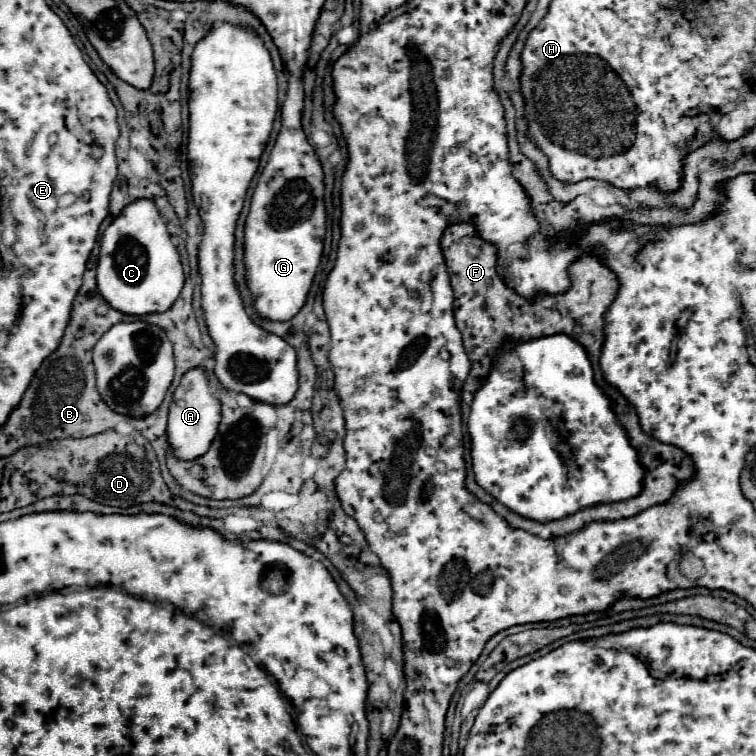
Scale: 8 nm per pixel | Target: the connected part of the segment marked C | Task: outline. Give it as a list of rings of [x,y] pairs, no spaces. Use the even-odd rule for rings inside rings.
[[[136,199],[126,205],[108,225],[100,241],[98,291],[118,311],[128,315],[146,315],[166,311],[178,299],[184,285],[180,253],[172,243],[166,219],[152,199]]]

